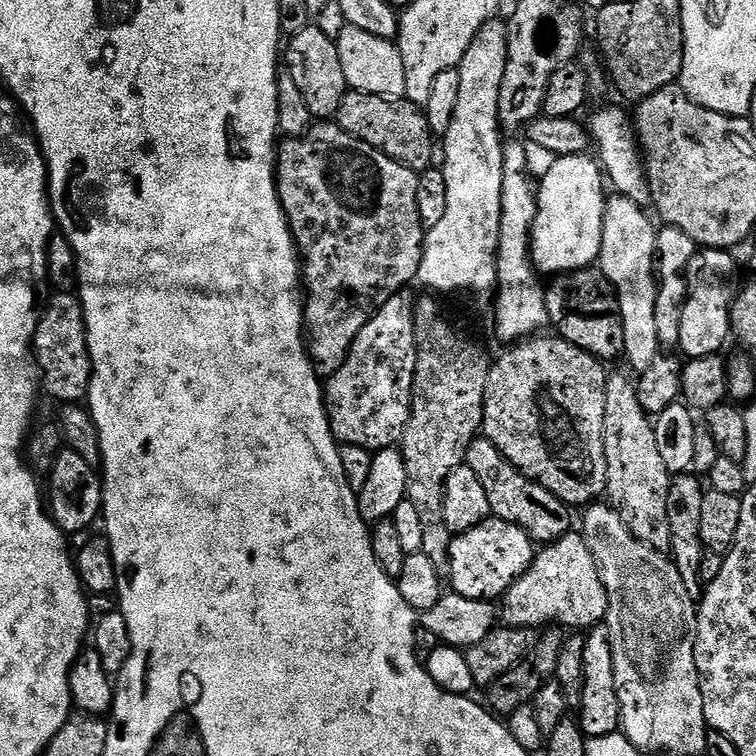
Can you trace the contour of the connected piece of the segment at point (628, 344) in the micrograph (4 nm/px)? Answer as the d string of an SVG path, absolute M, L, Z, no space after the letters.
M612 194L604 202L602 222L602 250L598 267L604 277L612 283L616 300L622 314L622 338L624 339L623 359L636 374L644 372L662 349L658 342L658 330L654 327L654 306L656 305L656 285L654 271L656 263L657 225L648 221L649 213L639 208L629 196Z

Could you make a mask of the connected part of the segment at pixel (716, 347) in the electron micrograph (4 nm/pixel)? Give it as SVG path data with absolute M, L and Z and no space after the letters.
M700 248L694 258L690 258L686 273L688 296L682 306L682 334L678 345L688 360L715 356L730 340L732 301L738 288L736 260L732 255L731 251L723 248Z

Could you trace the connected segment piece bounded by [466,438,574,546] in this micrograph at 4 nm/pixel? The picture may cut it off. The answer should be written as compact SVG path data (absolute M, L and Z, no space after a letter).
M477 438L468 450L466 466L478 474L478 482L482 482L482 490L486 490L486 498L490 498L490 510L497 520L505 520L518 526L537 545L547 546L560 540L573 531L572 516L569 505L564 504L550 490L526 478L510 463L494 446L494 442Z

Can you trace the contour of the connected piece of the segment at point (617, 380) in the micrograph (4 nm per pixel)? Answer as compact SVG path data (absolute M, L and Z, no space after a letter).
M612 372L606 382L606 418L604 419L604 445L606 446L606 466L608 467L607 499L611 507L622 518L626 530L638 538L655 552L665 554L672 551L670 538L670 517L666 514L666 494L670 494L670 482L673 473L666 470L662 463L662 453L658 451L658 438L654 438L655 423L647 412L642 410L642 402L638 402L635 383L627 380L620 372Z

